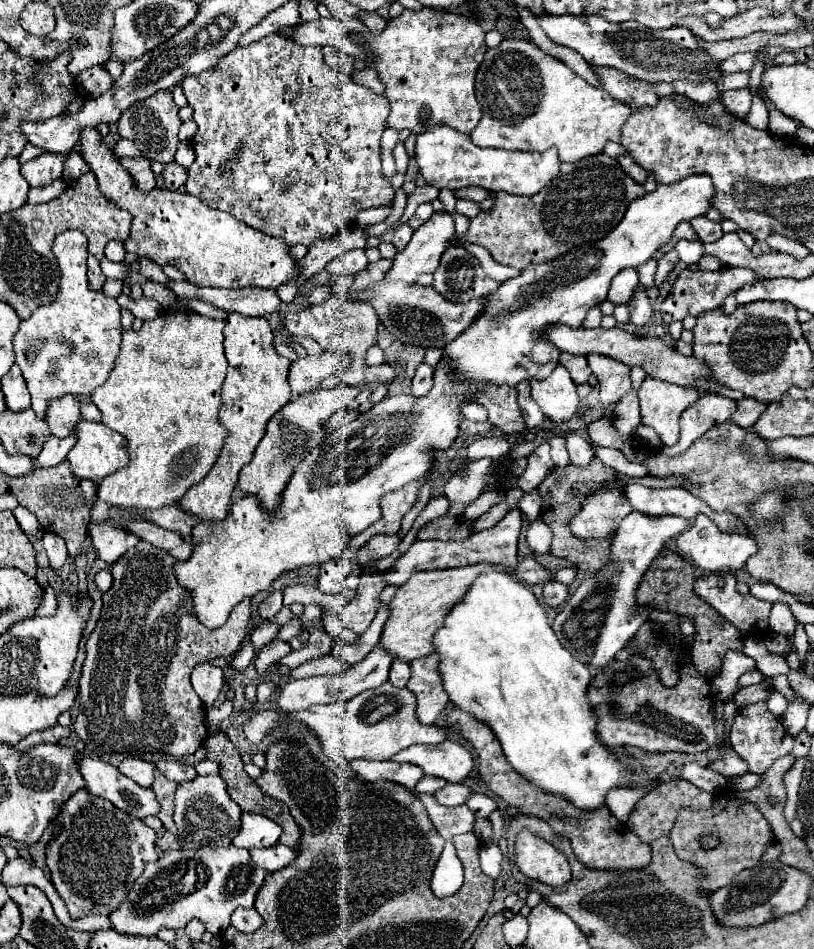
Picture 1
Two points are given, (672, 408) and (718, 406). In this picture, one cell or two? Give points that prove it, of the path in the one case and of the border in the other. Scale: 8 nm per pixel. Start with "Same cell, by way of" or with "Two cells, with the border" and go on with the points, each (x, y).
Two cells, with the border (663, 446), (674, 446), (678, 443), (681, 431), (679, 426), (680, 417), (692, 403), (698, 400), (701, 391)

